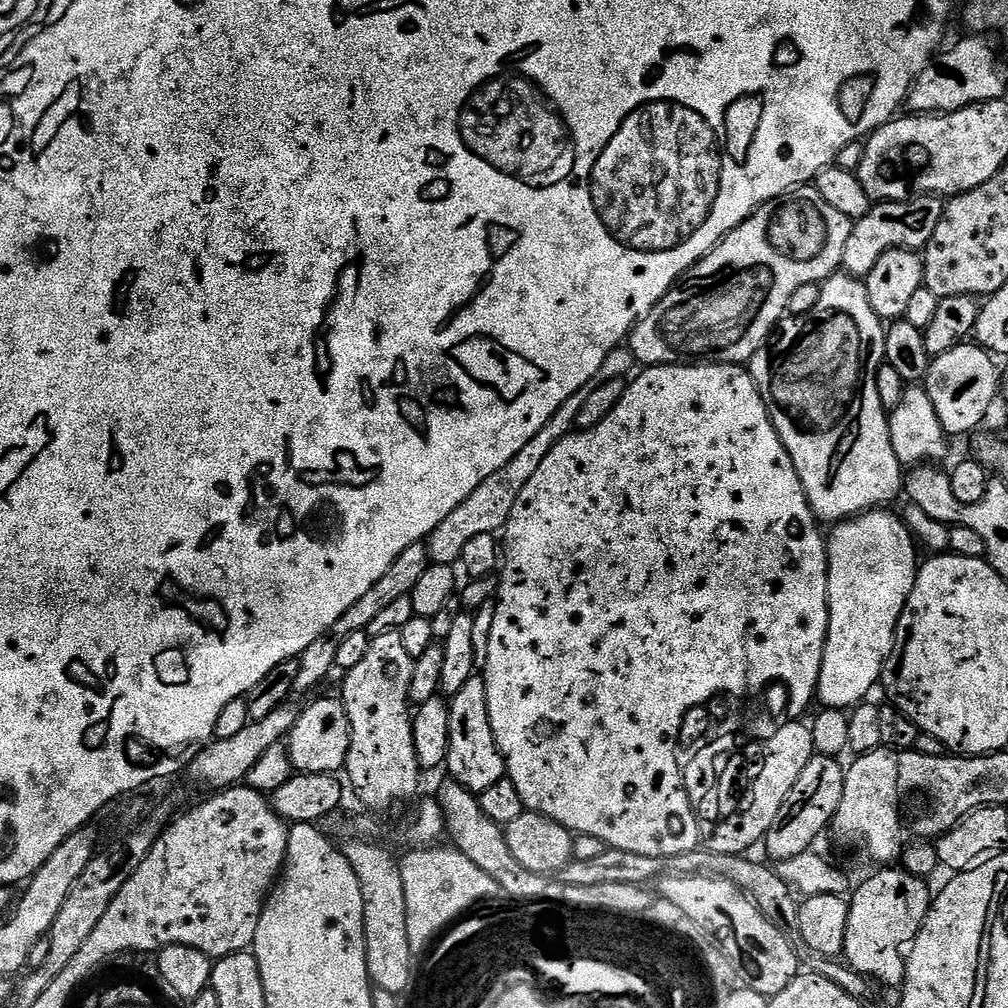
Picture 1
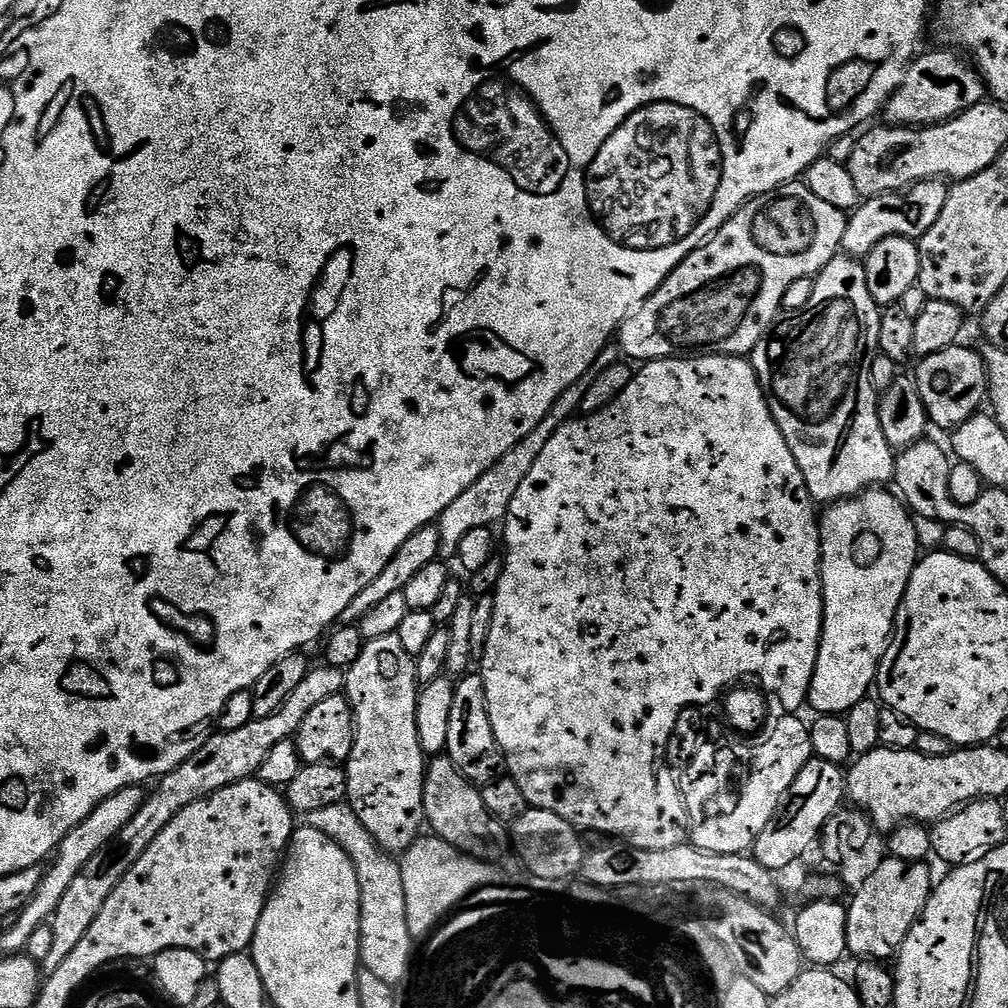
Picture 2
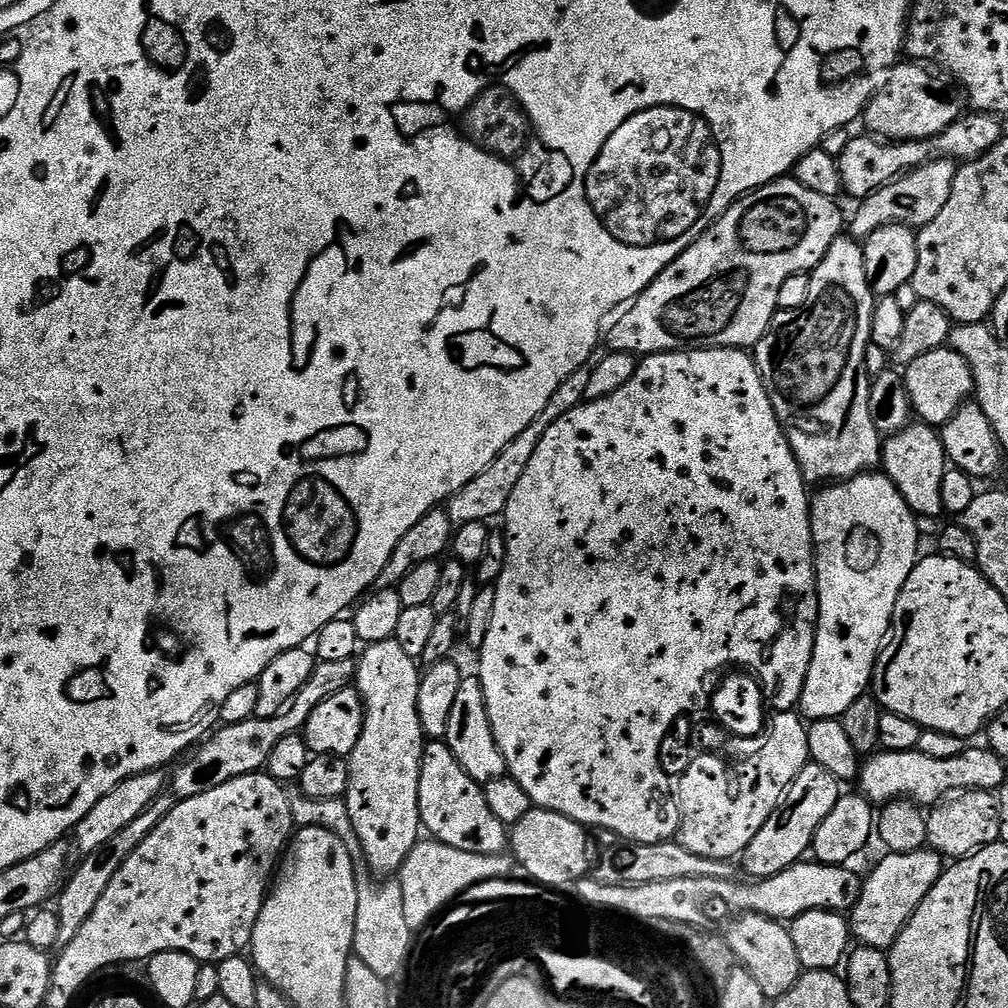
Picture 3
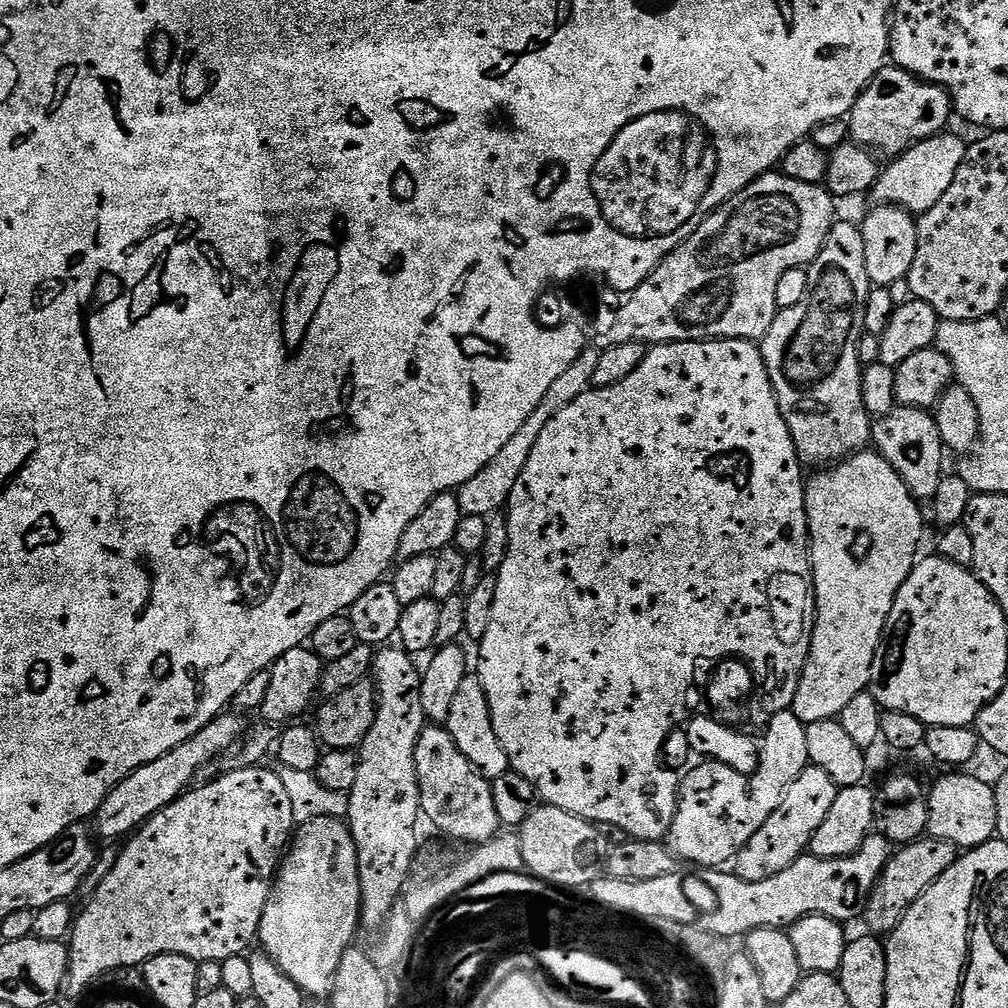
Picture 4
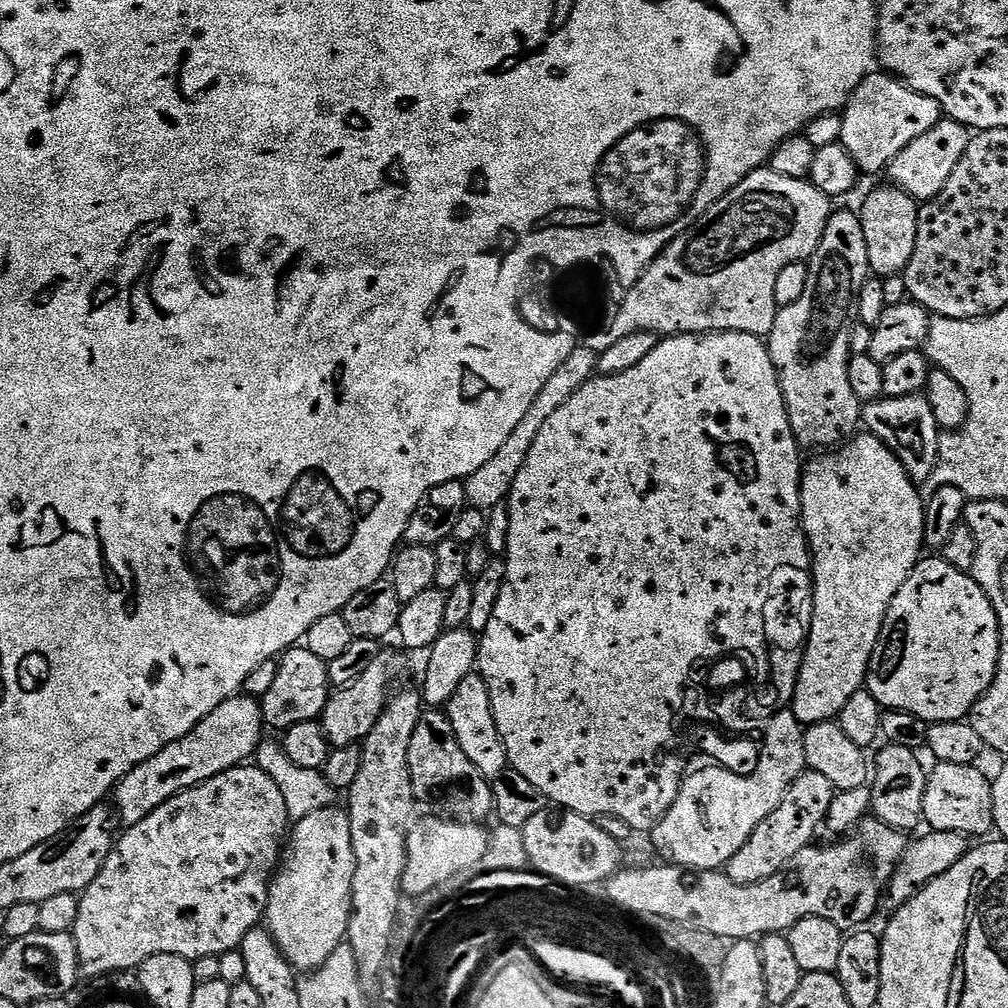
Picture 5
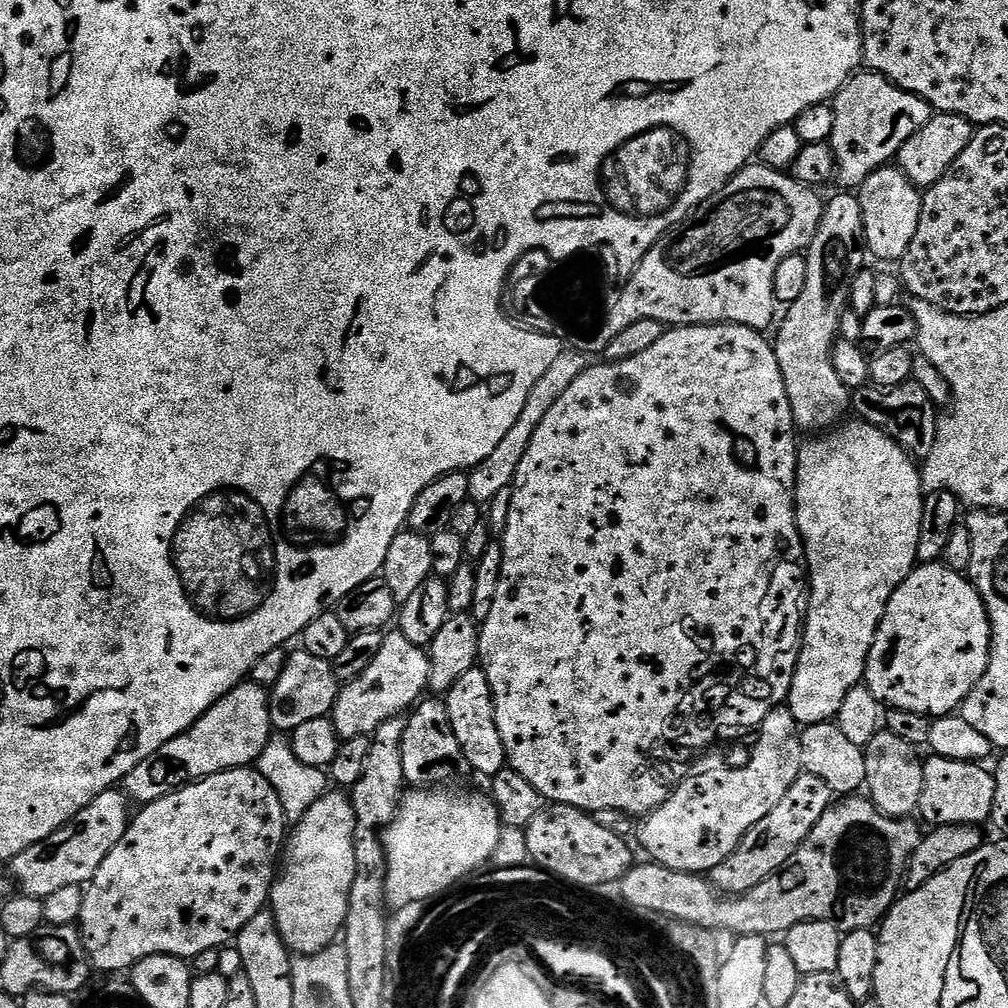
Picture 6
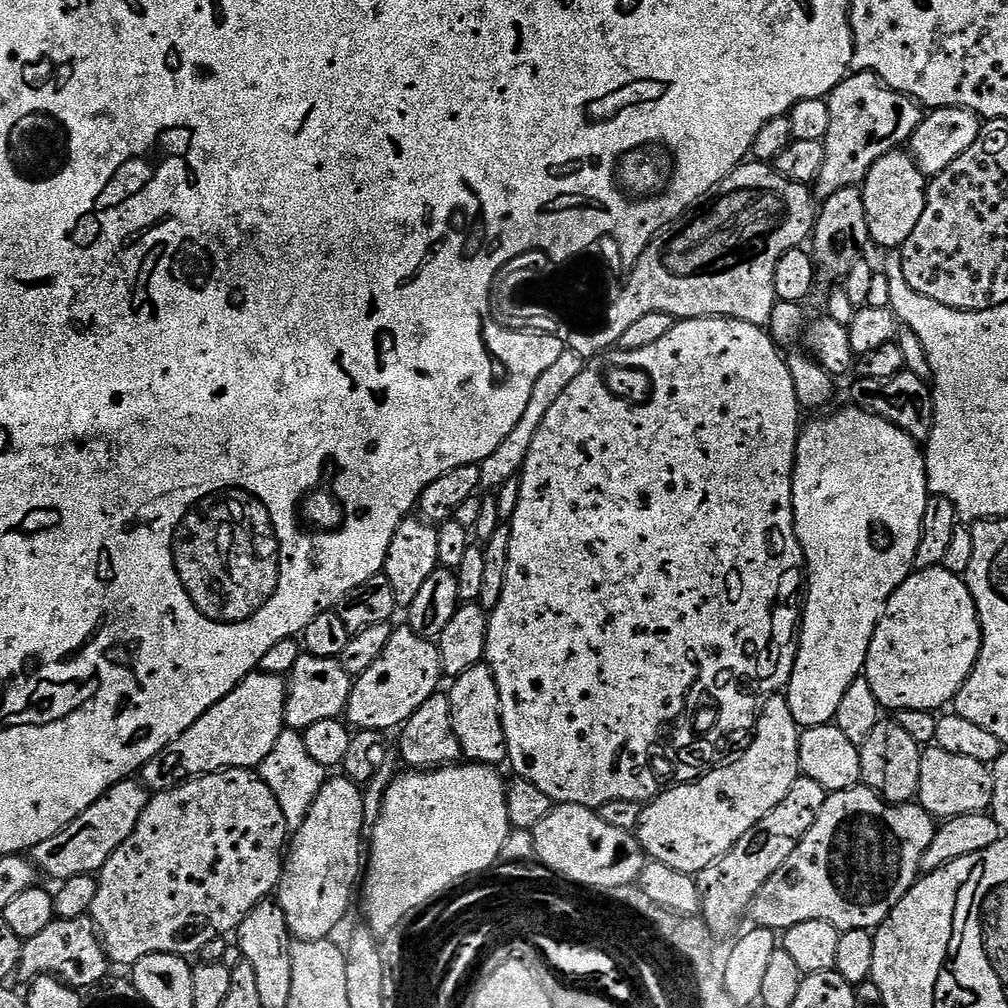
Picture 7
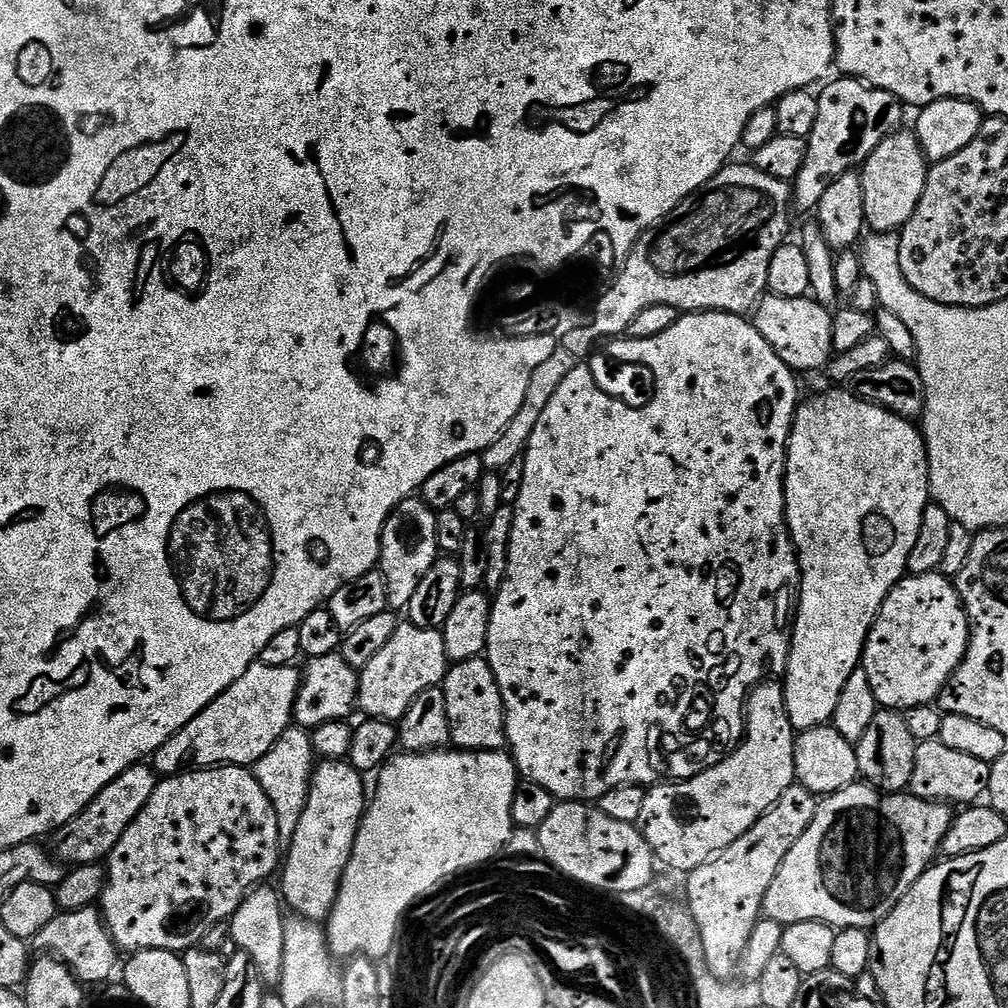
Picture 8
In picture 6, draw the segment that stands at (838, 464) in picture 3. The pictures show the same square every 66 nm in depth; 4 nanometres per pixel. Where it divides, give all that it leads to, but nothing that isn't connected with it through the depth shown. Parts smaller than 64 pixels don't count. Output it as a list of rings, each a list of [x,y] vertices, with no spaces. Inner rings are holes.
[[[844,194],[836,196],[825,203],[824,213],[816,231],[816,237],[806,249],[808,265],[806,266],[806,287],[798,302],[787,305],[788,312],[779,321],[780,333],[774,336],[774,347],[778,366],[782,370],[782,378],[786,382],[786,394],[790,398],[790,410],[794,414],[797,429],[808,431],[808,434],[820,434],[825,430],[832,430],[845,419],[844,415],[850,412],[850,389],[844,379],[838,374],[834,364],[832,351],[836,349],[836,341],[840,335],[840,319],[849,307],[852,294],[852,283],[858,274],[865,271],[864,256],[866,245],[864,243],[864,223],[862,222],[862,206],[859,195]]]

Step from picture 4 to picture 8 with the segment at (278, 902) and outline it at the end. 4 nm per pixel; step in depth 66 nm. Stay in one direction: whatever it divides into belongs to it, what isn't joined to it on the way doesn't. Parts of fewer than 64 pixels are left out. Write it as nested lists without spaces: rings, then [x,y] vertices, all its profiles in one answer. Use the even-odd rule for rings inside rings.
[[[324,758],[313,767],[310,794],[306,798],[306,810],[302,810],[302,822],[298,822],[298,830],[294,830],[292,839],[287,845],[286,855],[282,860],[282,871],[278,876],[278,881],[280,880],[278,888],[282,893],[282,899],[295,915],[303,916],[304,919],[313,922],[324,922],[331,914],[364,817],[366,807],[364,780],[365,777],[361,772],[353,764],[349,764],[347,759]]]

